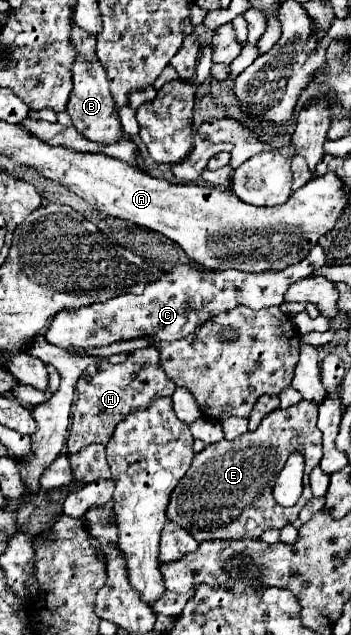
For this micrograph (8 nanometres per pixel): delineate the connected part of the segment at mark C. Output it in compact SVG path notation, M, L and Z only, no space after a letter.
M314 247L304 261L290 265L284 271L212 271L210 275L202 275L200 265L196 263L176 265L174 269L162 273L160 279L148 283L142 295L126 293L106 303L94 303L88 307L58 313L46 331L45 338L49 343L64 349L92 349L140 337L152 337L154 345L160 345L162 341L176 341L190 335L198 325L206 323L210 317L232 311L238 305L246 305L250 309L282 305L286 289L298 279L310 277L322 265L322 247Z

